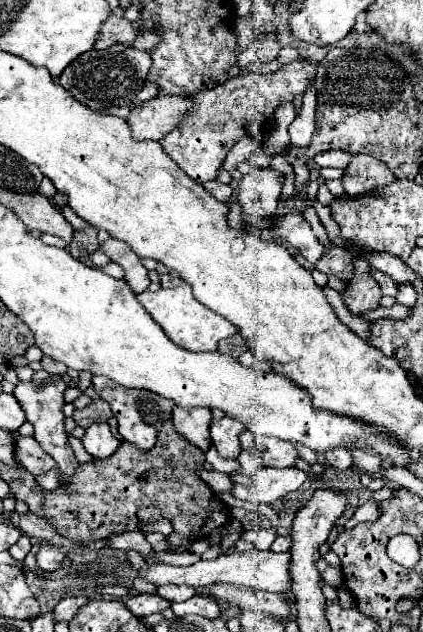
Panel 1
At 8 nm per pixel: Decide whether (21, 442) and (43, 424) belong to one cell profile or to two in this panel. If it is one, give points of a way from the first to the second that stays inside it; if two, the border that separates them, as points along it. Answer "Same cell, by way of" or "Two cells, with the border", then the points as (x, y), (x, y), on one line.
Two cells, with the border (33, 437), (38, 441), (40, 447), (56, 461), (58, 469)

